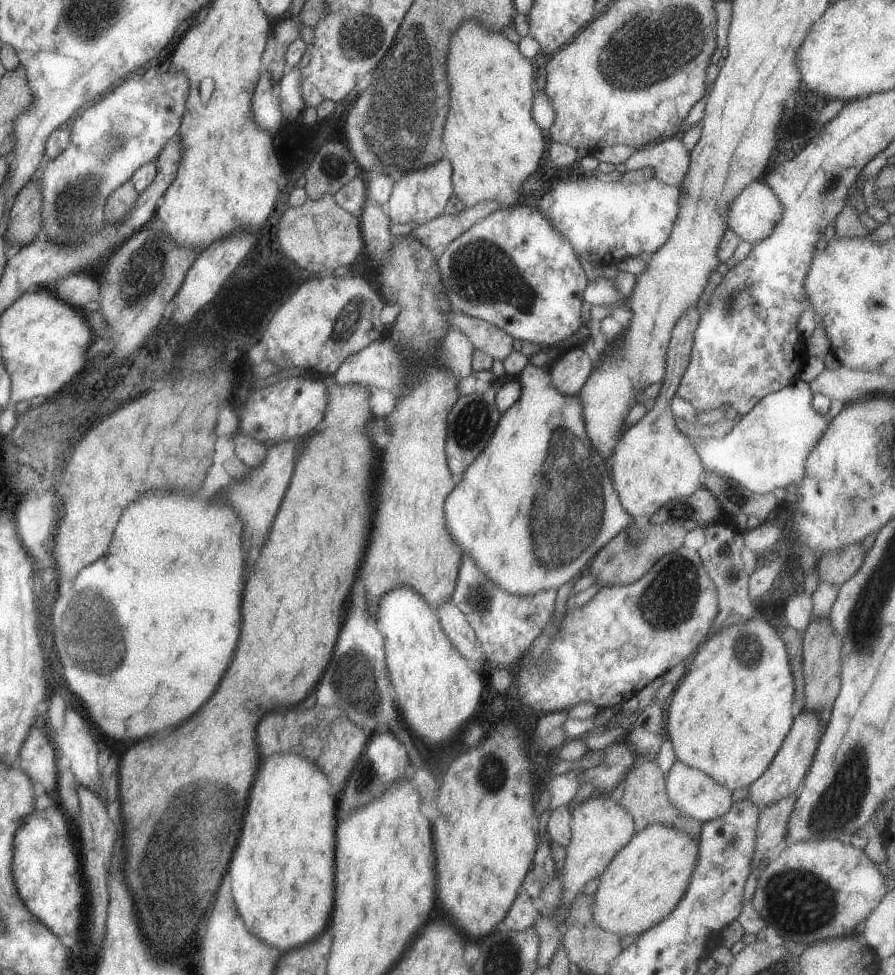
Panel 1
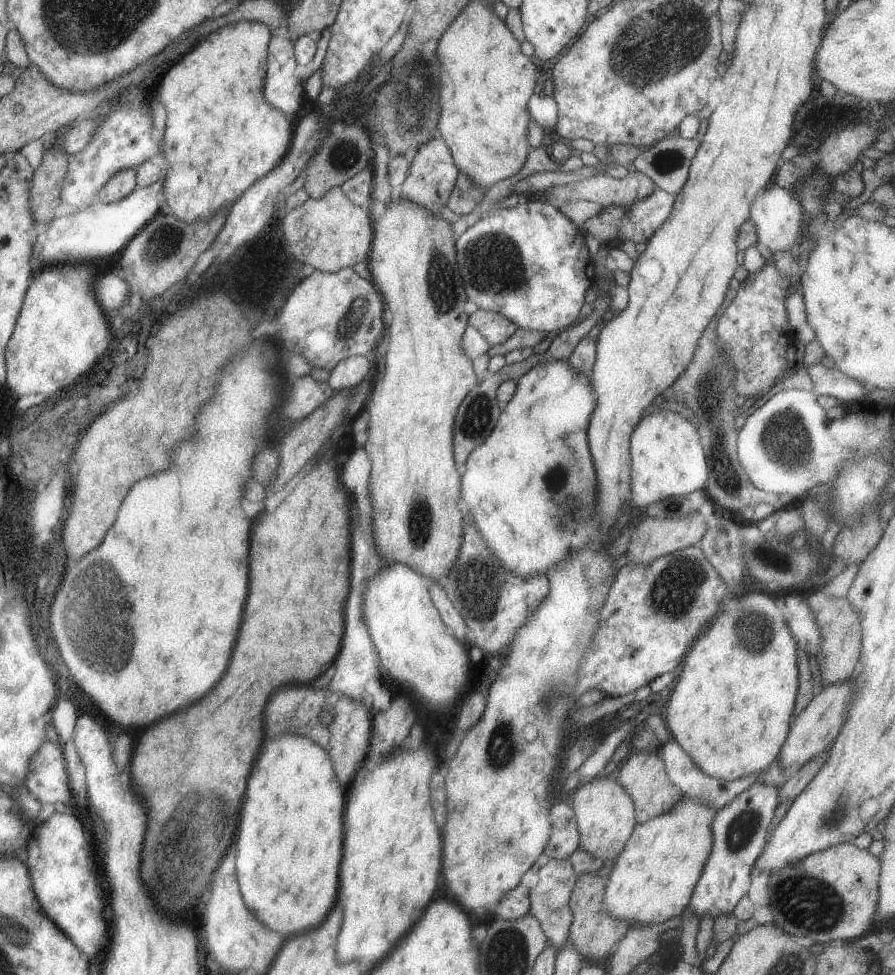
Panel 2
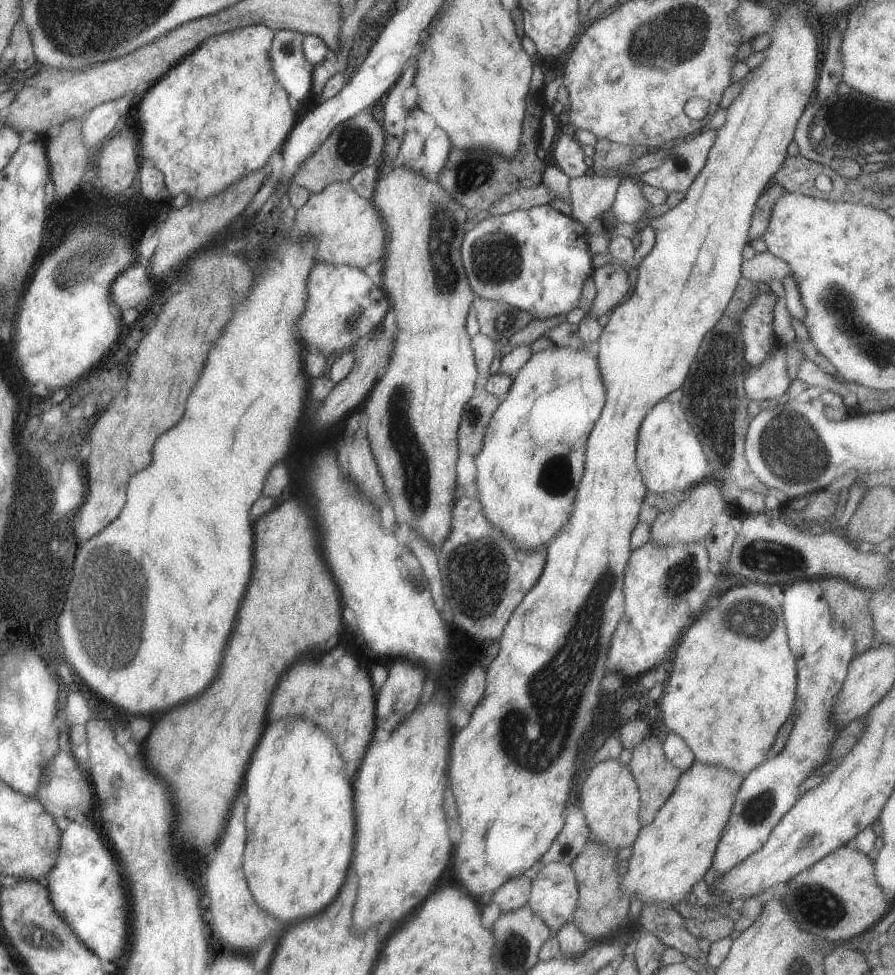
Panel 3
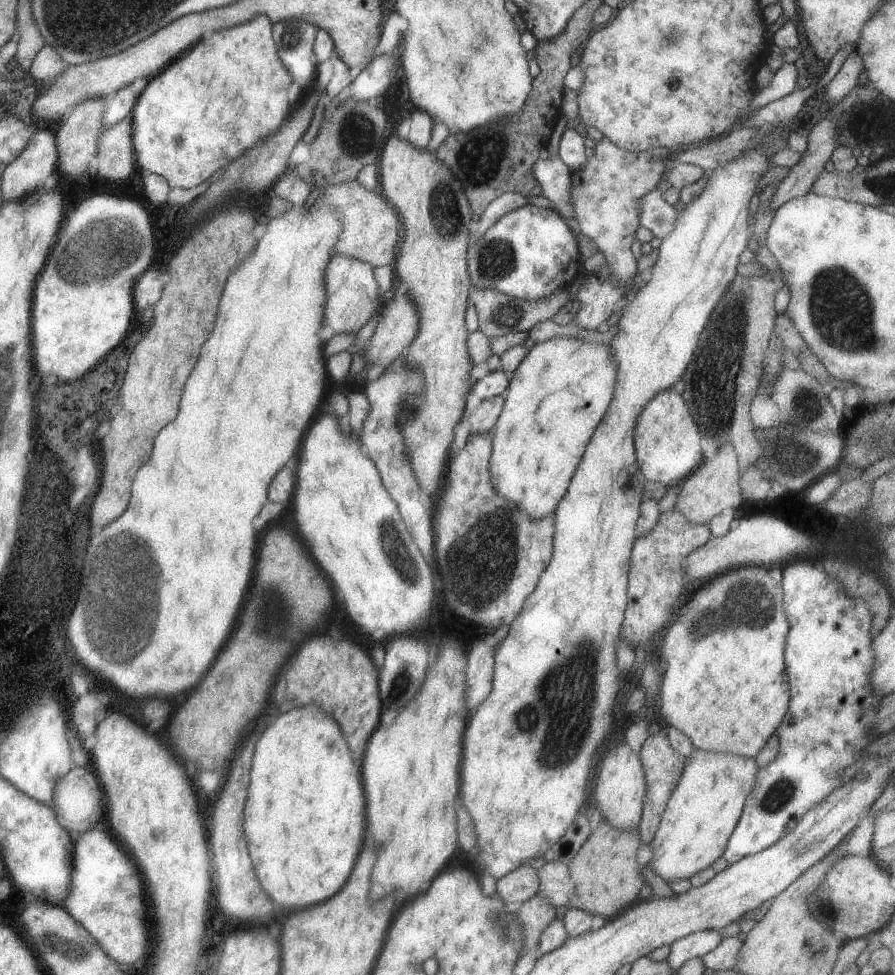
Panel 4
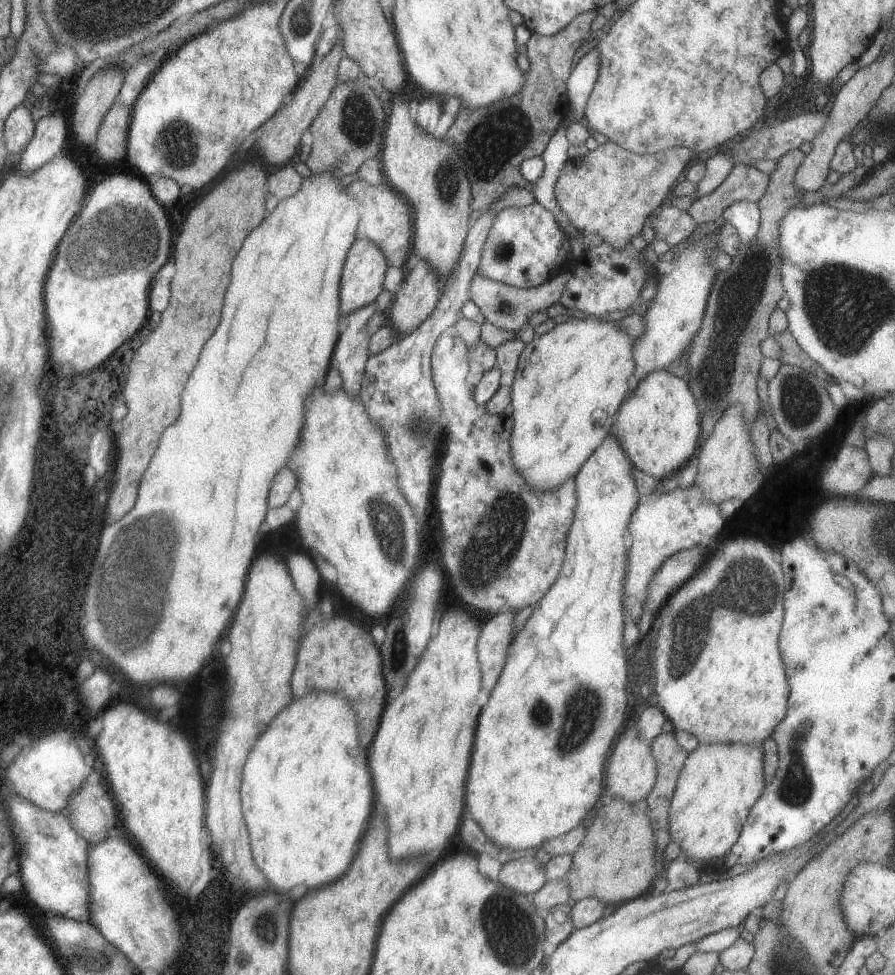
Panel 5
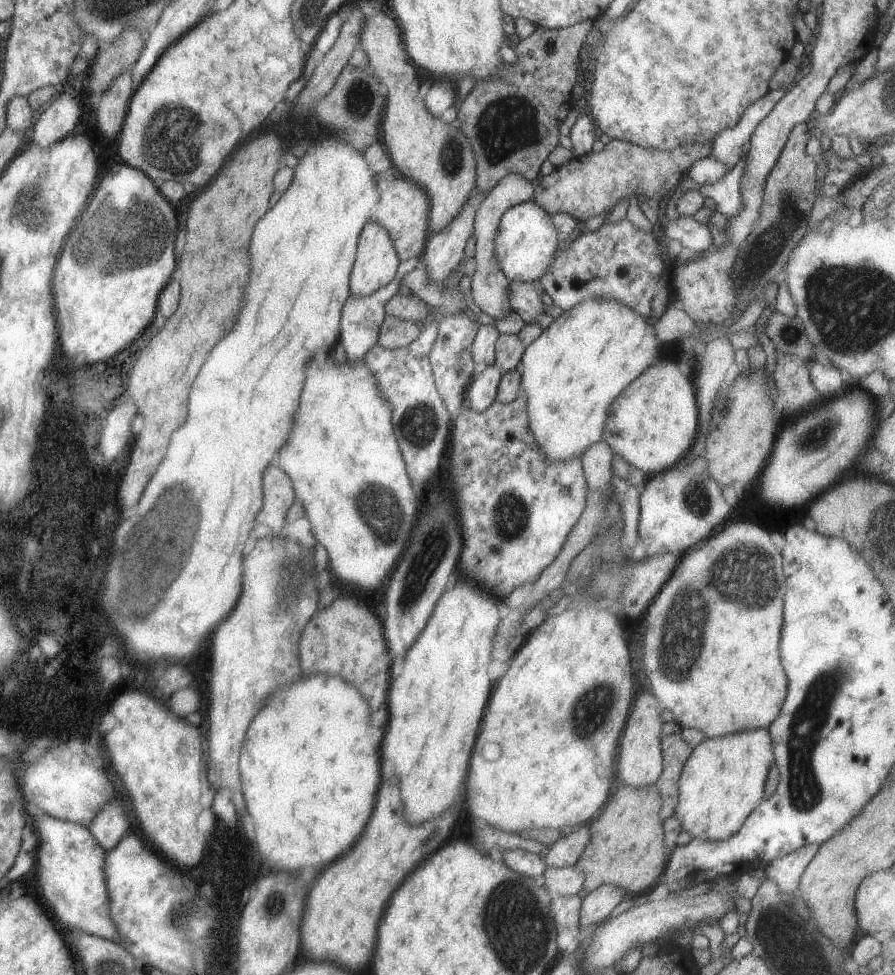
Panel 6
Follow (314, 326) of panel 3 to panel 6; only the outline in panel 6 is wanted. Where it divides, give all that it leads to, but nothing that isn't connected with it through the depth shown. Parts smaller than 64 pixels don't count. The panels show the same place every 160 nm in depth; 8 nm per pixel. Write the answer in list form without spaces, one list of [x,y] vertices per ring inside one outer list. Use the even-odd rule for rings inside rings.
[[[368,221],[361,230],[358,239],[357,255],[349,278],[349,289],[352,295],[366,296],[385,287],[394,280],[400,266],[400,257],[387,230],[374,221]]]

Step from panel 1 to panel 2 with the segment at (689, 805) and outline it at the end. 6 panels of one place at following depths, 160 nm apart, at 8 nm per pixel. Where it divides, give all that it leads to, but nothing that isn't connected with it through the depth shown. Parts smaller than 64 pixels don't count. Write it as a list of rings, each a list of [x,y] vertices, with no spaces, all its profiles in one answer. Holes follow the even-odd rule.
[[[672,738],[664,744],[660,744],[659,753],[664,761],[669,779],[672,781],[674,786],[677,786],[683,792],[683,796],[700,799],[707,805],[714,807],[716,810],[730,804],[730,802],[732,802],[738,794],[740,794],[743,790],[746,790],[746,788],[748,788],[751,784],[754,784],[759,775],[764,774],[771,768],[778,766],[780,763],[780,760],[778,760],[777,757],[772,761],[772,764],[770,764],[766,770],[762,770],[762,772],[754,772],[754,774],[748,774],[748,776],[733,781],[727,781],[704,774],[704,772],[700,770],[700,767],[696,766],[690,756],[686,754],[686,751]]]

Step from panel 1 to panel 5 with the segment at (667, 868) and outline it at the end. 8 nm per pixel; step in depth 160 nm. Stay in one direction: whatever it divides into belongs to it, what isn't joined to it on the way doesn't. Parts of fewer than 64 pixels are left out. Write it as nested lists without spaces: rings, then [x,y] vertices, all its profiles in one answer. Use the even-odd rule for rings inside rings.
[[[760,743],[699,745],[690,751],[677,778],[674,796],[669,806],[669,833],[671,840],[680,844],[680,856],[700,867],[706,866],[706,860],[724,856],[738,840],[750,809],[762,796],[765,785],[763,746]]]

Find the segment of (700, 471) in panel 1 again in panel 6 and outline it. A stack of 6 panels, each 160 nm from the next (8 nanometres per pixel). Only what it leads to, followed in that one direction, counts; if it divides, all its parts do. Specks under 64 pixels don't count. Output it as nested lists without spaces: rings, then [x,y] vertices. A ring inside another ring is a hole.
[[[660,358],[637,376],[610,405],[603,439],[614,453],[632,466],[643,470],[649,477],[668,470],[687,456],[699,430],[699,407],[696,393],[689,378],[682,374],[674,362]]]

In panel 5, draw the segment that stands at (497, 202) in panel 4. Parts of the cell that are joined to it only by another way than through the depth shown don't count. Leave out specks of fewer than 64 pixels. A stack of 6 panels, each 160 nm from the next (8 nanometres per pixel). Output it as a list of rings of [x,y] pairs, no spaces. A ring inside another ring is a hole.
[[[486,210],[469,228],[464,250],[441,290],[433,313],[416,330],[402,336],[386,350],[368,357],[359,390],[370,418],[385,432],[389,455],[397,468],[399,491],[414,509],[422,526],[432,510],[432,468],[436,464],[438,438],[444,435],[440,425],[443,412],[431,371],[431,354],[439,336],[462,318],[462,307],[471,299],[471,280],[479,270],[484,243],[495,216],[492,210]]]

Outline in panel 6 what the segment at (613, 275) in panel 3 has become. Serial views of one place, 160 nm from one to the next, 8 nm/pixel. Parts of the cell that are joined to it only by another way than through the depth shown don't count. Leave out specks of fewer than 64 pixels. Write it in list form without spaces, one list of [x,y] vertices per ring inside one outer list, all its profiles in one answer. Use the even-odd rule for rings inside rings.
[[[612,139],[603,150],[590,152],[583,158],[556,167],[554,172],[543,175],[535,188],[533,201],[549,215],[559,212],[573,214],[580,222],[591,219],[601,212],[610,212],[620,198],[631,194],[644,194],[655,207],[667,192],[686,177],[686,172],[701,158],[711,155],[713,141],[678,145],[670,150],[656,150],[638,146],[629,140]]]

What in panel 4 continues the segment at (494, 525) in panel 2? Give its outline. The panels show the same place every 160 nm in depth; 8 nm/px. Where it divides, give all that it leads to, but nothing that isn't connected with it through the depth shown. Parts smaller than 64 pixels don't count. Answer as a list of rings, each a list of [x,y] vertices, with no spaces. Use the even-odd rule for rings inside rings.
[[[558,336],[545,340],[528,350],[522,362],[518,364],[513,375],[509,379],[509,385],[505,393],[505,401],[502,412],[493,428],[492,439],[492,456],[490,459],[490,474],[495,491],[502,495],[504,499],[508,499],[514,503],[519,509],[522,509],[531,519],[541,519],[555,512],[558,503],[566,494],[572,475],[576,472],[577,466],[582,460],[584,451],[596,430],[596,426],[600,424],[600,420],[604,418],[612,398],[614,398],[615,388],[617,385],[616,362],[614,362],[614,354],[608,348],[607,344],[595,343],[576,337]]]

